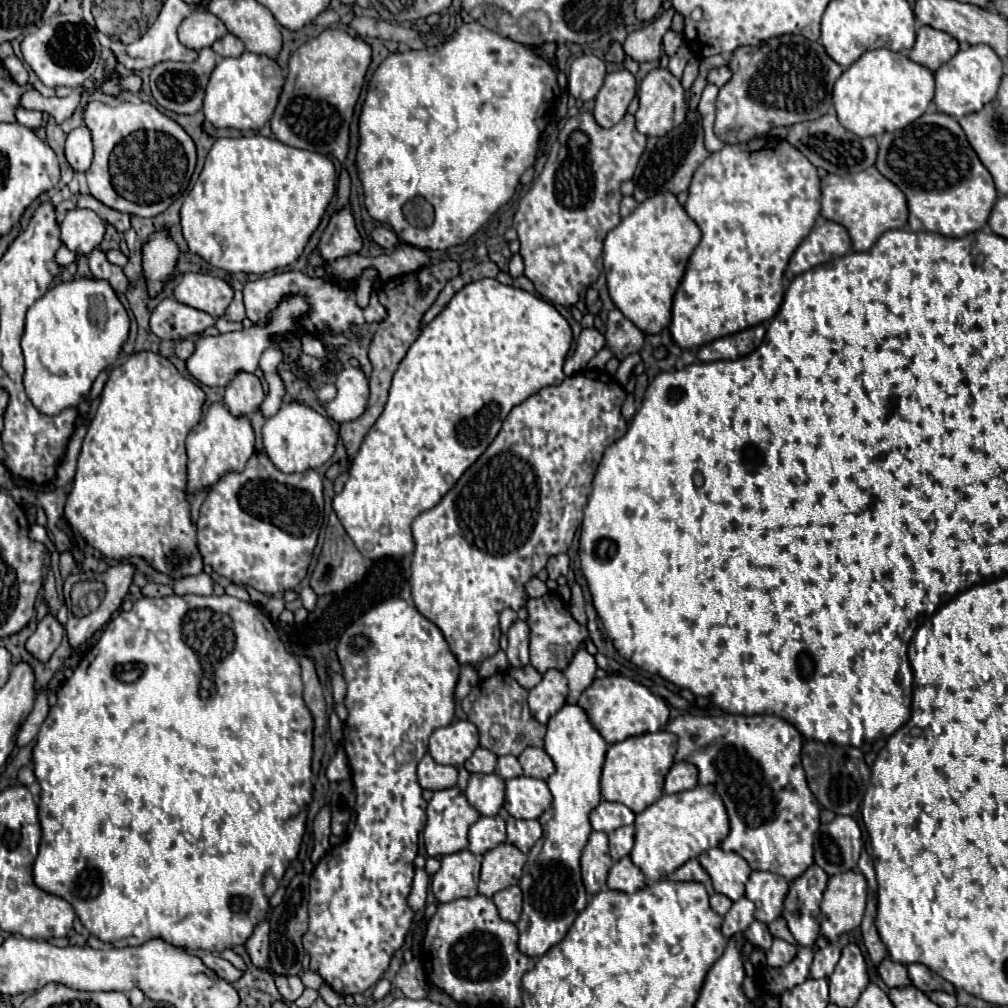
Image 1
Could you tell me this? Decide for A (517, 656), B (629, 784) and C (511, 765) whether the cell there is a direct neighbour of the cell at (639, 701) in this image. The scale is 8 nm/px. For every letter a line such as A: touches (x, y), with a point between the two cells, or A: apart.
A: apart
B: touches (635, 736)
C: apart

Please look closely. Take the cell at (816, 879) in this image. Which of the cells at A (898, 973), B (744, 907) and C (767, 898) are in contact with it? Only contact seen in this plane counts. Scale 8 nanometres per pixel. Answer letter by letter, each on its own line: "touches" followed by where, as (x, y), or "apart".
A: apart
B: apart
C: touches (784, 898)

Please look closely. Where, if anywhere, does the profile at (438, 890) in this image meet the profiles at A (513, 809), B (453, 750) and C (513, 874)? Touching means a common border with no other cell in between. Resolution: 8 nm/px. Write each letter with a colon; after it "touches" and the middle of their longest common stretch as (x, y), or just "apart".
A: apart
B: apart
C: touches (479, 875)

